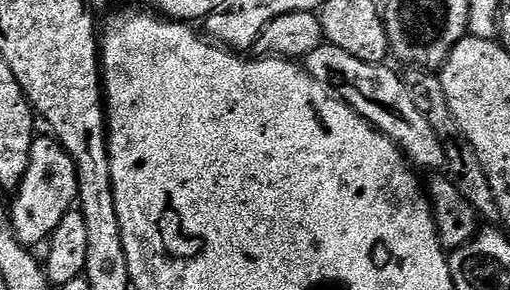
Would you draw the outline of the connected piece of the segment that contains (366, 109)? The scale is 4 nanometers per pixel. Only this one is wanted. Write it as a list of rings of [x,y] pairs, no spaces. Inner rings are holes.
[[[326,42],[319,44],[317,50],[305,58],[305,67],[310,76],[317,78],[317,82],[328,84],[335,95],[340,96],[357,114],[361,114],[361,118],[388,136],[416,169],[439,170],[446,165],[445,150],[441,150],[441,138],[437,138],[437,130],[429,126],[425,114],[421,114],[413,98],[409,98],[409,90],[398,71],[387,68],[386,63],[361,62],[361,58],[353,58],[353,54],[341,50],[341,46]]]

